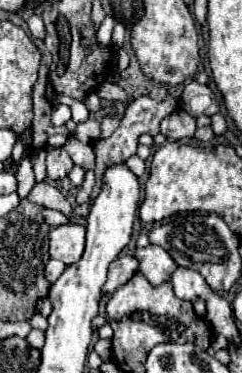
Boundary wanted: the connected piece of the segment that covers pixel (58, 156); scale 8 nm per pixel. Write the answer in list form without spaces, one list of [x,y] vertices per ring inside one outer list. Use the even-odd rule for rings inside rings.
[[[56,147],[56,149],[50,149],[46,153],[46,167],[48,167],[48,177],[52,181],[58,181],[58,179],[64,179],[70,173],[74,163],[62,147]]]

